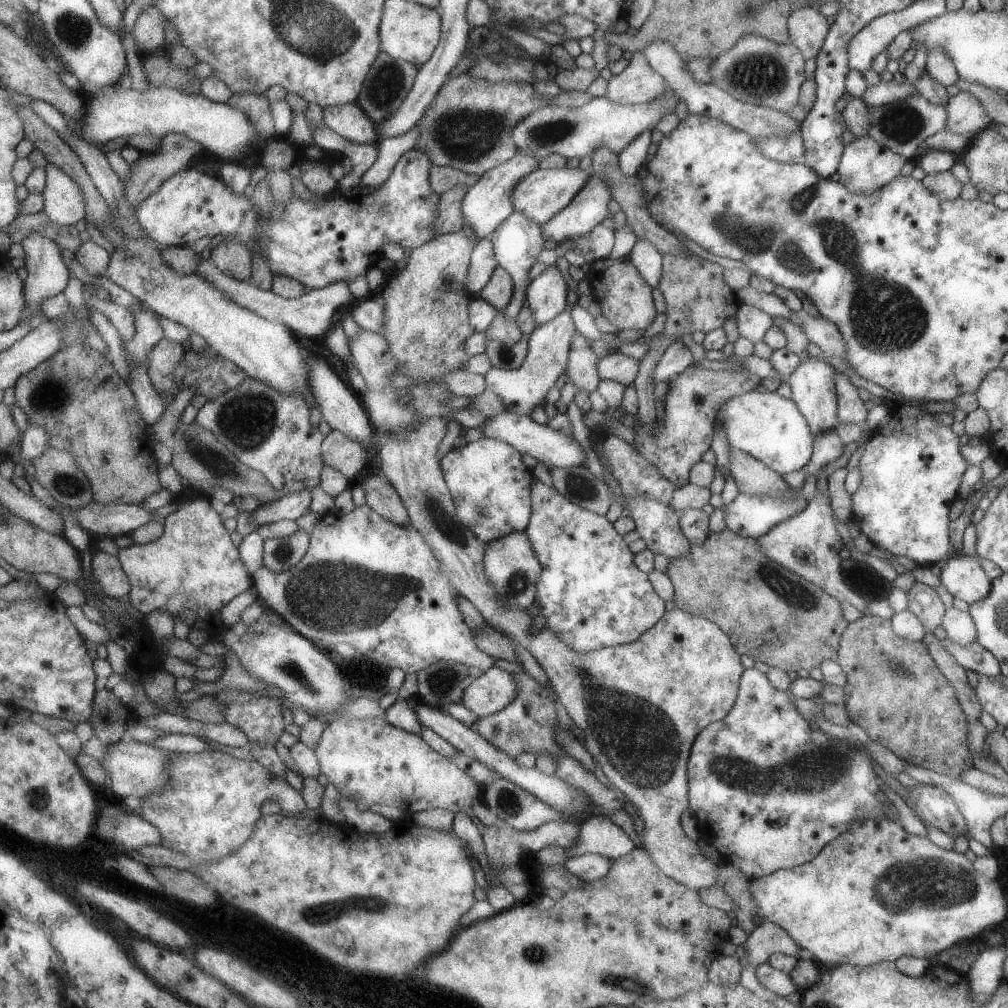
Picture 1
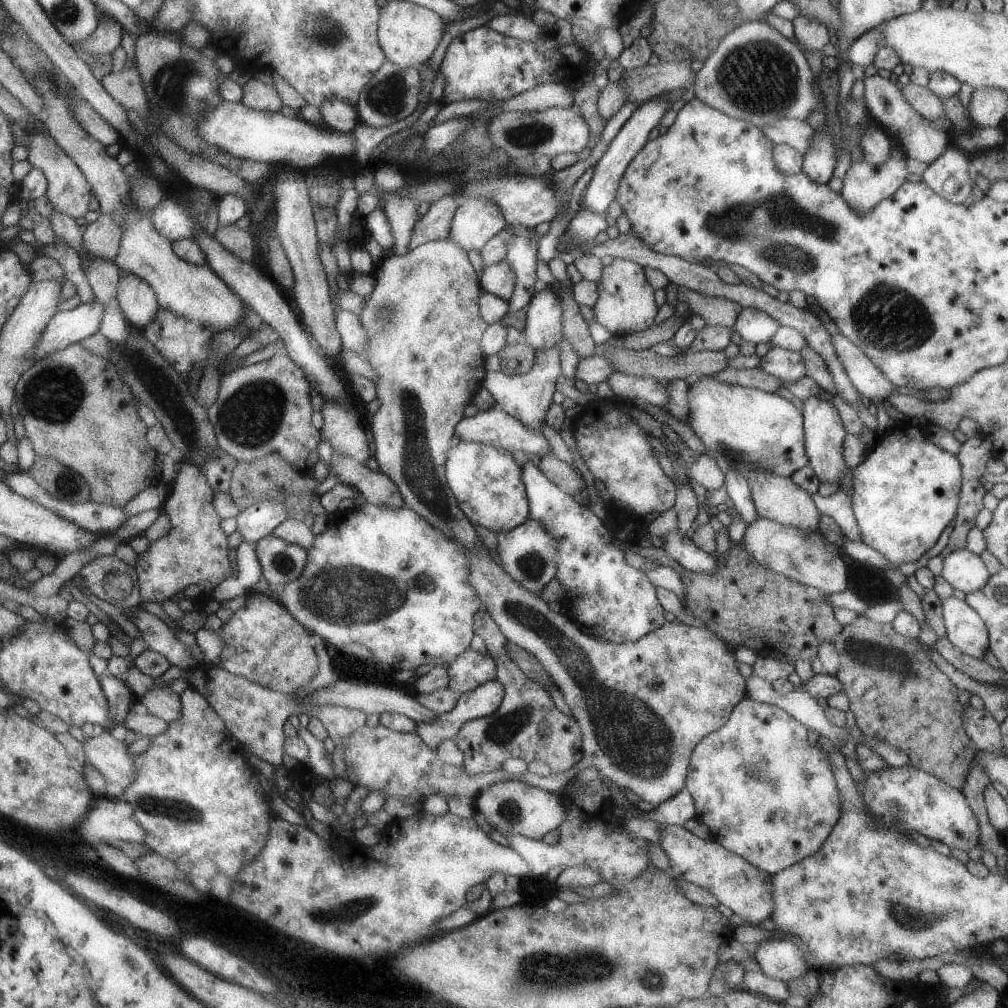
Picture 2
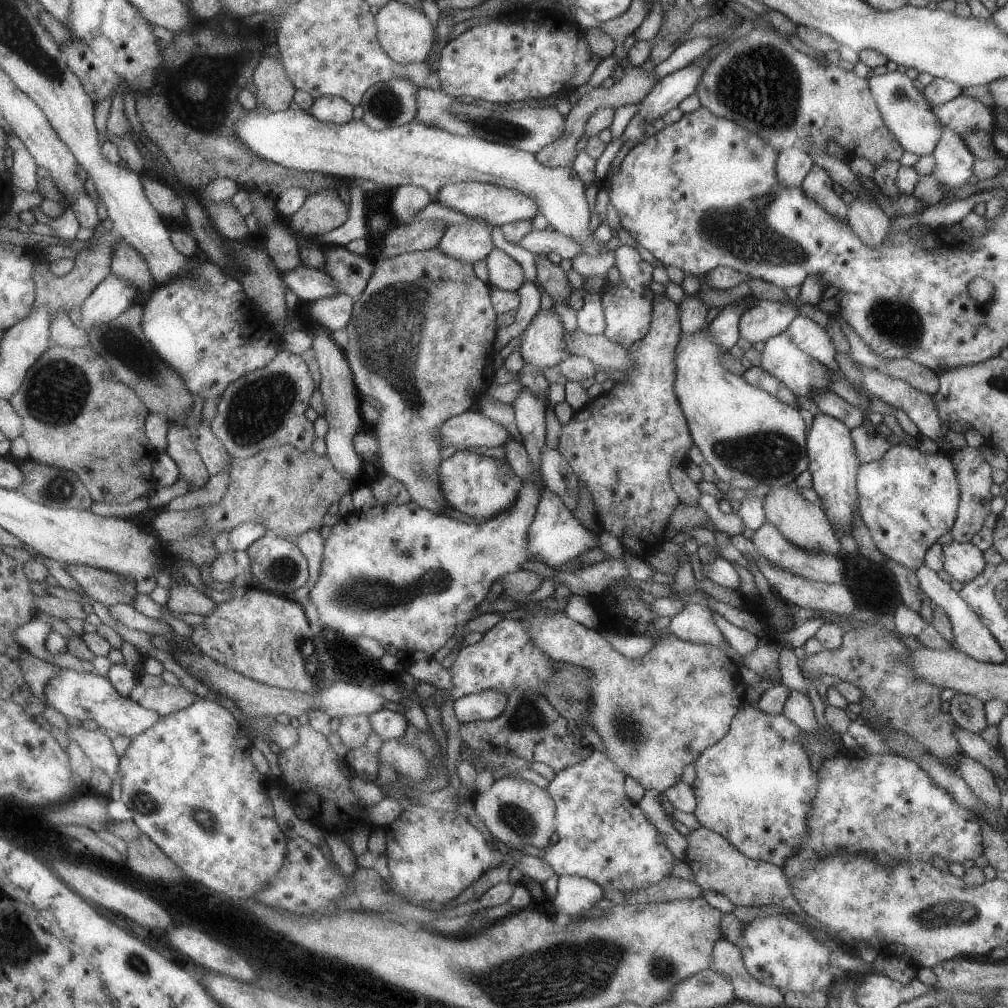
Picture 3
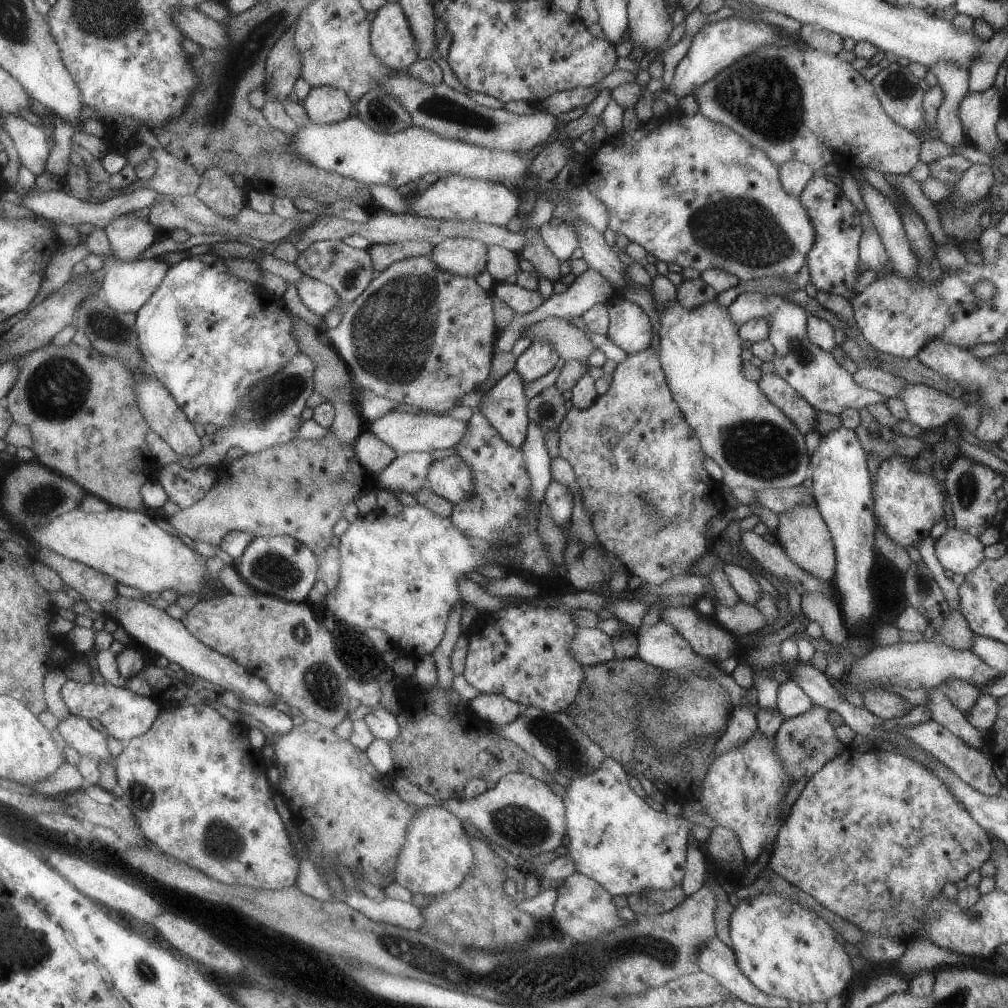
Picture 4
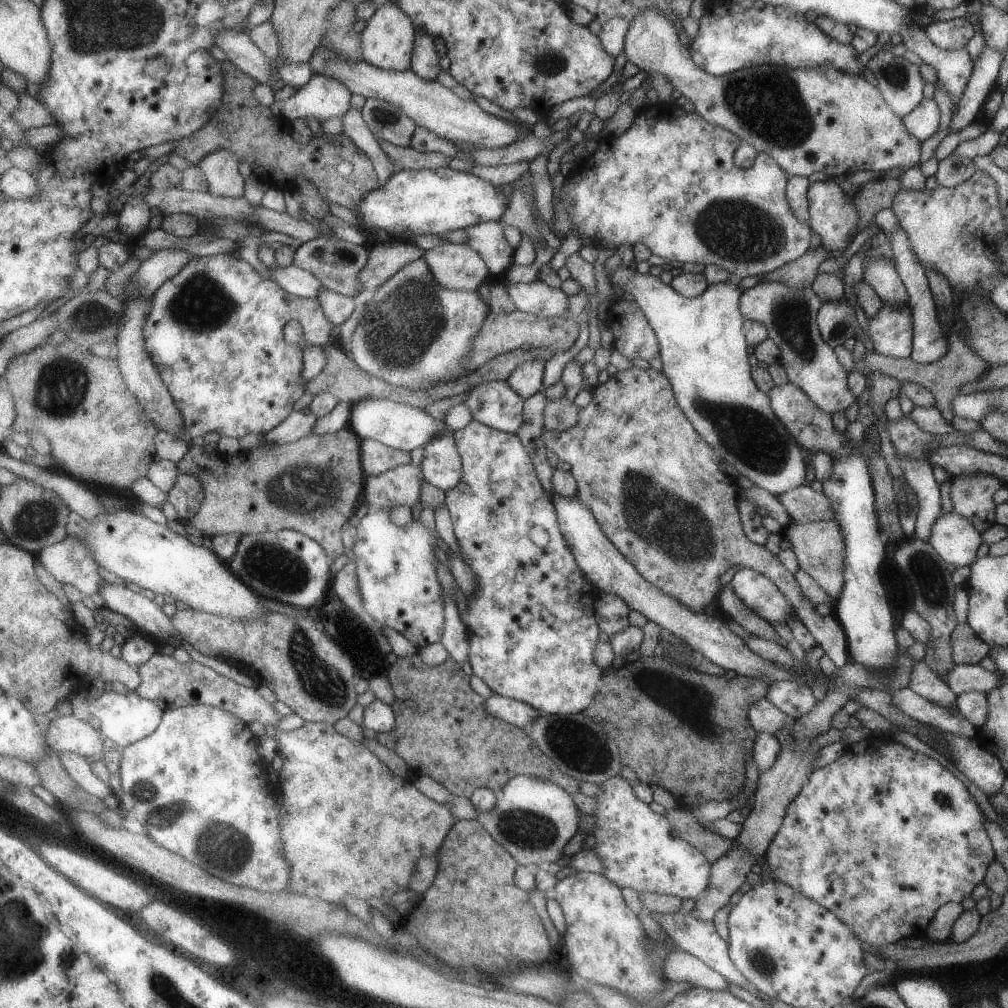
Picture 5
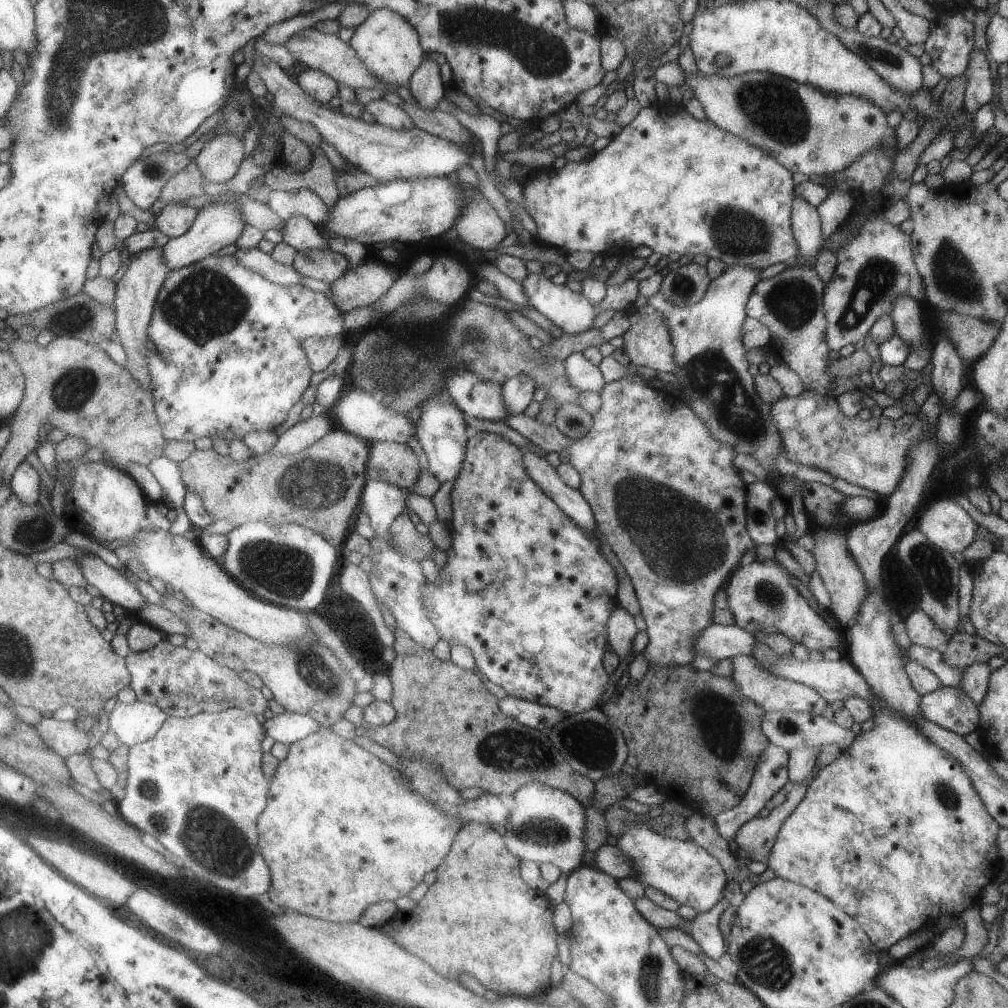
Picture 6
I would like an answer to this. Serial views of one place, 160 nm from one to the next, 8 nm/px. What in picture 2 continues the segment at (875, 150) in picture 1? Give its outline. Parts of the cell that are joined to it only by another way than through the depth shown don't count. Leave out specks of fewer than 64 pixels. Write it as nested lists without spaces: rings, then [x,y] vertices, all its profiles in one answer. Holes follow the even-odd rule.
[[[890,157],[882,166],[872,166],[864,158],[862,161],[853,161],[845,178],[841,195],[846,204],[859,215],[868,214],[885,198],[891,197],[907,180],[909,170],[905,159]]]

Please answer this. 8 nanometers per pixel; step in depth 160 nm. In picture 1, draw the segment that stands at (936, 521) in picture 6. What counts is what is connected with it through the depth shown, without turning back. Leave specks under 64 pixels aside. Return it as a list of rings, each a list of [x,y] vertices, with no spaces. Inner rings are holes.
[[[958,555],[950,557],[942,566],[941,576],[942,584],[952,594],[953,598],[960,598],[972,604],[982,600],[992,588],[991,578],[984,572],[982,565],[979,563],[978,557],[968,555]]]

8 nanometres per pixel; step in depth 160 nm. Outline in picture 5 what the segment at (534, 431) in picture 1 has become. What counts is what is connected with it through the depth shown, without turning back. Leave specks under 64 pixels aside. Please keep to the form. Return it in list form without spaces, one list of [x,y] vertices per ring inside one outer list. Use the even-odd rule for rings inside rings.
[[[368,398],[354,405],[350,416],[349,427],[362,439],[373,439],[390,448],[411,453],[417,448],[424,448],[434,436],[451,430],[444,420],[438,420],[430,416],[424,410],[392,400],[378,400]]]

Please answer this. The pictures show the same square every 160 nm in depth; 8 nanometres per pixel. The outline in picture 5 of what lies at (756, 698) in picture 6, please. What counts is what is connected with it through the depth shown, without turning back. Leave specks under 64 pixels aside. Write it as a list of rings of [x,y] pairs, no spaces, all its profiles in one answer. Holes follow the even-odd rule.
[[[796,680],[773,681],[768,685],[765,698],[784,714],[796,719],[808,714],[818,703],[810,686],[800,684]]]

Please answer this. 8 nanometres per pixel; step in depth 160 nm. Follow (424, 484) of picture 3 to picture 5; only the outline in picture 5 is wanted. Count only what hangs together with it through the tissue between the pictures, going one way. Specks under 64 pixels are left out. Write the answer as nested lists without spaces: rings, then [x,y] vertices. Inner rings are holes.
[[[424,257],[398,270],[392,278],[374,290],[372,299],[365,305],[366,312],[352,334],[350,358],[368,375],[390,386],[416,392],[437,384],[456,382],[474,372],[470,370],[470,362],[466,362],[466,356],[472,348],[472,338],[484,326],[490,312],[489,304],[482,300],[478,291],[441,286],[436,282]]]

